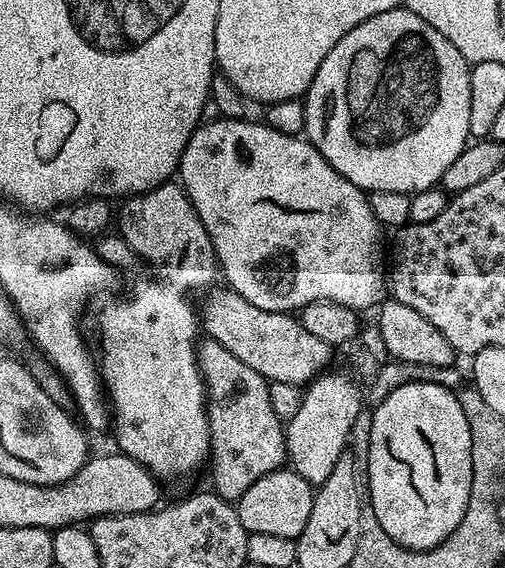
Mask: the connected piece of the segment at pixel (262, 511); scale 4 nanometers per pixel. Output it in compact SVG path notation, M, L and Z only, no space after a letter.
M289 467L278 468L264 474L264 478L256 478L256 482L252 482L248 490L244 490L244 494L236 502L240 522L244 522L247 534L276 534L280 538L297 540L308 523L308 514L312 514L315 491L315 485L300 478L300 474L296 474Z

